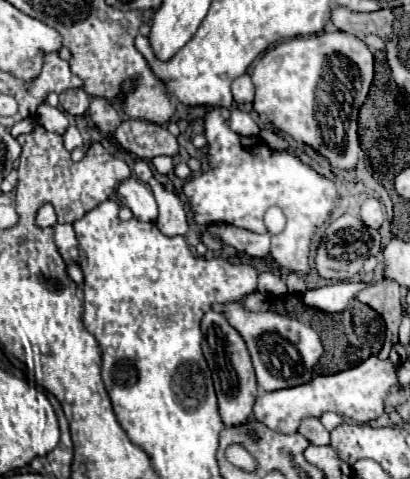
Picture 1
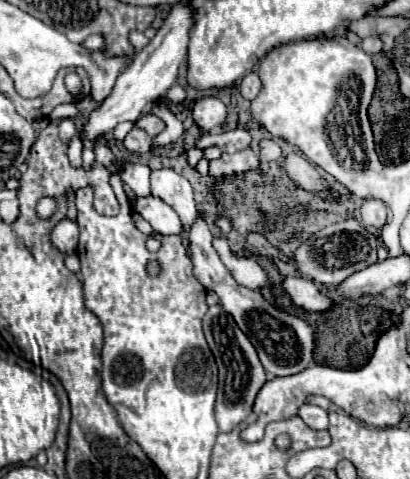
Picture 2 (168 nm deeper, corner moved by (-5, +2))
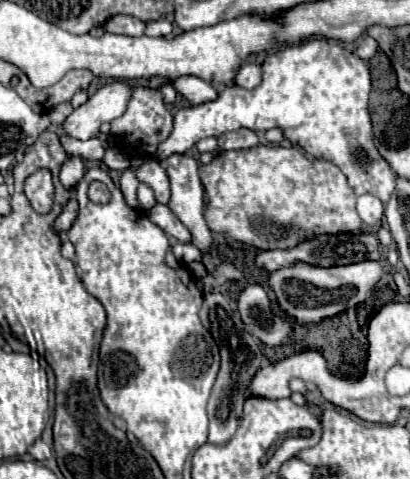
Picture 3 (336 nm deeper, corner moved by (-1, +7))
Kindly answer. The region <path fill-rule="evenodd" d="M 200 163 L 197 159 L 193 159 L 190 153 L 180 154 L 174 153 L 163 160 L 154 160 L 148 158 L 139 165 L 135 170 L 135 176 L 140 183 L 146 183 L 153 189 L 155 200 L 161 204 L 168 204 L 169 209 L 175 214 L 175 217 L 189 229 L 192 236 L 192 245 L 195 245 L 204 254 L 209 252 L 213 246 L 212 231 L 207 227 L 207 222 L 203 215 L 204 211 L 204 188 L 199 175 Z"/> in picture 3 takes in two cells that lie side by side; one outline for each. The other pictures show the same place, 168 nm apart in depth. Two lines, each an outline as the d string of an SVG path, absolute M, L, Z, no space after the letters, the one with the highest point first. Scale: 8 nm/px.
M174 153L174 155L170 155L166 159L158 160L158 163L165 169L170 181L169 209L191 232L192 241L190 243L206 254L214 247L214 239L212 239L212 231L207 227L207 222L205 222L203 215L206 198L204 198L204 188L199 175L200 163L198 163L197 159L193 159L190 153Z
M148 158L135 170L135 176L140 183L146 183L153 189L155 200L161 204L168 204L170 199L170 181L167 172L158 160Z

